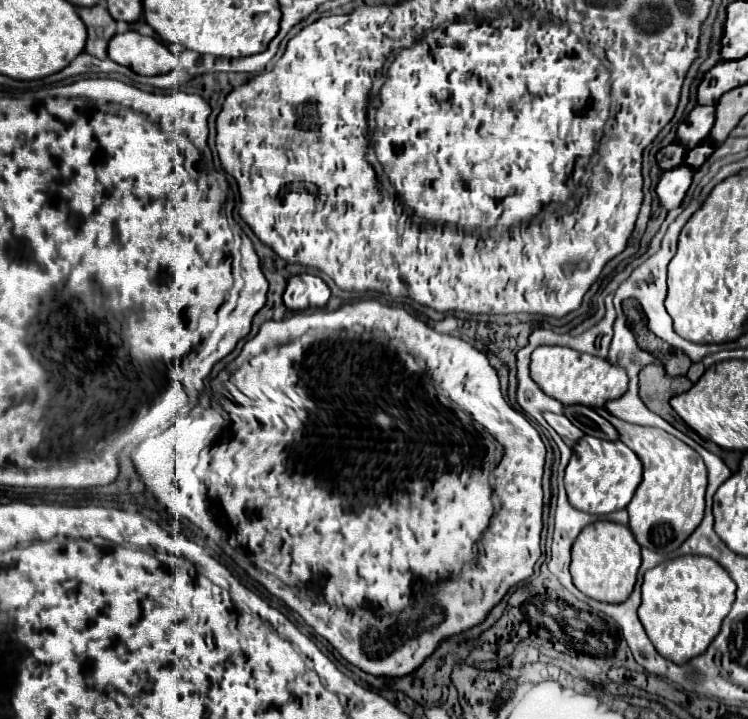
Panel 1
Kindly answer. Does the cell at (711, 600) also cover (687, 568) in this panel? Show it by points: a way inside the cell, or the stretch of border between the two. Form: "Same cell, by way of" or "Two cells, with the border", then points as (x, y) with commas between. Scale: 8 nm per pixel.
Same cell, by way of (703, 584)

